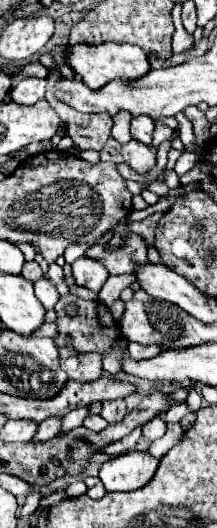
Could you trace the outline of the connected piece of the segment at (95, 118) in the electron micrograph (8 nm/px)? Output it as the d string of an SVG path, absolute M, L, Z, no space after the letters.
M50 72L48 76L48 90L46 90L46 100L56 108L58 116L64 116L68 120L68 136L74 140L76 148L80 150L96 150L100 152L110 138L110 128L112 128L112 118L104 114L80 114L72 112L72 108L64 108L58 100L52 100L52 80L60 76L58 72Z

